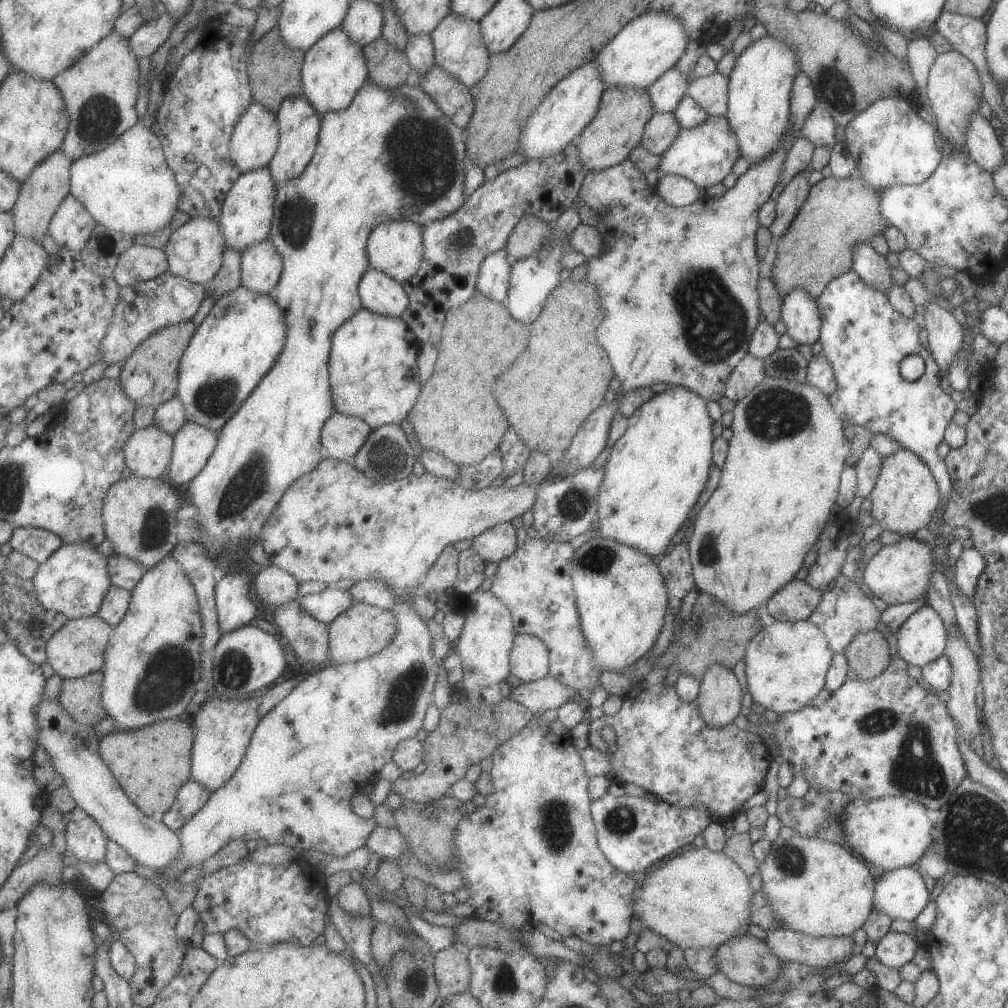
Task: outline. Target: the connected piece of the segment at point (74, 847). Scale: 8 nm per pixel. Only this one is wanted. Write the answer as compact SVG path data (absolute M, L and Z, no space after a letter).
M84 808L67 819L67 841L71 852L83 862L102 863L108 858L108 834Z

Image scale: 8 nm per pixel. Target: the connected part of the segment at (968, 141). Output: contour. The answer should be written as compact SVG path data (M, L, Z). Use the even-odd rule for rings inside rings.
M974 113L971 116L969 126L965 131L965 138L963 139L963 148L969 153L970 159L990 174L1006 162L1000 138L996 136L996 124L995 121L988 121L984 116L980 116L980 113Z

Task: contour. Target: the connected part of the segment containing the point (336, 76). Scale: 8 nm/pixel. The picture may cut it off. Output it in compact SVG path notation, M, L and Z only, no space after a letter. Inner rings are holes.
M343 26L330 32L307 52L303 74L305 96L320 115L349 110L371 79L365 48L354 42Z

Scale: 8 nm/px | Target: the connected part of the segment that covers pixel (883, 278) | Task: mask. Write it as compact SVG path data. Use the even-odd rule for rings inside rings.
M859 241L851 251L853 270L863 282L886 293L894 284L891 267L866 241Z

